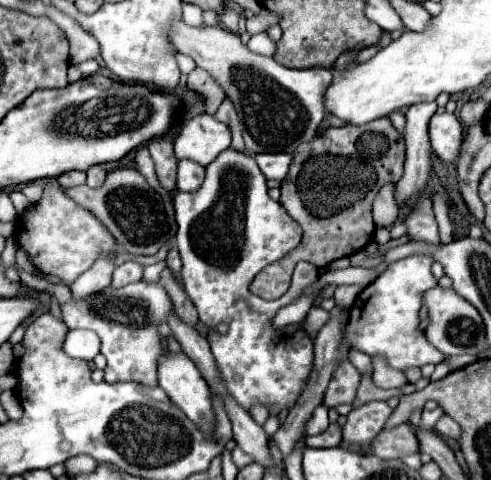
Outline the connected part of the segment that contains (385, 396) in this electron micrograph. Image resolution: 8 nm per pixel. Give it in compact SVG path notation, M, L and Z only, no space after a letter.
M361 374L361 384L359 384L359 390L357 390L357 400L353 402L353 406L361 406L365 402L371 402L371 400L389 400L393 396L401 396L403 390L401 388L395 388L395 390L383 390L383 388L377 388L371 380L371 374Z

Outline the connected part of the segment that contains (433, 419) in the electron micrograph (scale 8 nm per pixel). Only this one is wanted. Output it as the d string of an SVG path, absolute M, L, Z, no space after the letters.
M435 408L435 410L423 410L423 414L421 414L421 424L425 426L425 428L433 428L435 424L437 424L437 420L439 420L439 416L443 416L445 412L441 410L441 408Z

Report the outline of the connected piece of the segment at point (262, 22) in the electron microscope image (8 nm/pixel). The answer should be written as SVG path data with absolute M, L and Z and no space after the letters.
M261 14L247 20L247 32L249 32L249 34L263 32L267 26L269 26L269 18L265 18L265 16L261 16Z

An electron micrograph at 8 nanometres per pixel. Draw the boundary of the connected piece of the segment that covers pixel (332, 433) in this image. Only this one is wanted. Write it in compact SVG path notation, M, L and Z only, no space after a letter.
M335 422L335 424L329 424L329 428L323 434L307 436L305 446L309 446L309 448L331 448L331 446L337 446L341 442L341 438L343 438L341 426Z

